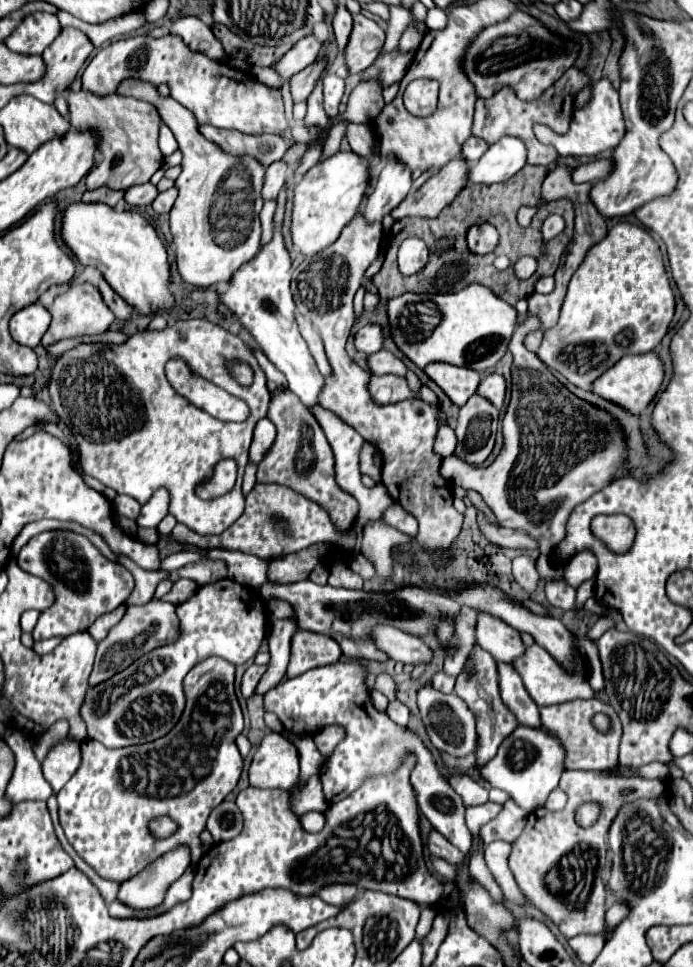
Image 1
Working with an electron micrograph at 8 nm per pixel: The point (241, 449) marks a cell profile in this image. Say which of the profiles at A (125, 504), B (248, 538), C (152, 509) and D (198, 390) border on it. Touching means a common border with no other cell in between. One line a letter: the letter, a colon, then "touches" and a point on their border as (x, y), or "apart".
A: touches (131, 497)
B: touches (233, 522)
C: touches (167, 497)
D: touches (207, 381)

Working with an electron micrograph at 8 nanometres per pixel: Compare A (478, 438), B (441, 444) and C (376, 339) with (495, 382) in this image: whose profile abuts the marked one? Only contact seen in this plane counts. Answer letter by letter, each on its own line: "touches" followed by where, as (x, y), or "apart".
A: touches (488, 401)
B: apart
C: apart

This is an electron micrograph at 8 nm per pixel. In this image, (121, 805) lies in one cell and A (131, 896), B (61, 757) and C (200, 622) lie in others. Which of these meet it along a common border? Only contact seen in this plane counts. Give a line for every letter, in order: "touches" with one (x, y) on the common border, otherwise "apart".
A: touches (138, 872)
B: touches (75, 772)
C: touches (180, 715)

